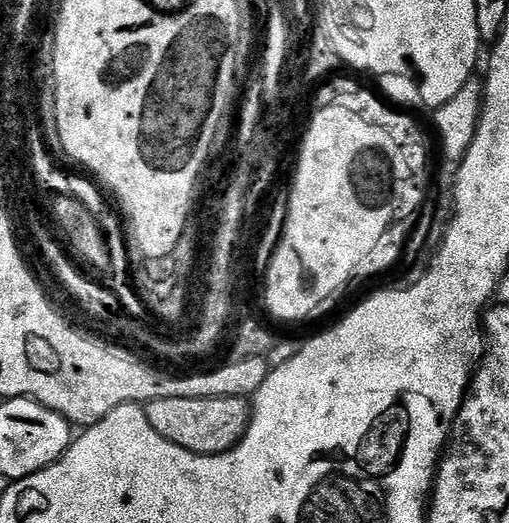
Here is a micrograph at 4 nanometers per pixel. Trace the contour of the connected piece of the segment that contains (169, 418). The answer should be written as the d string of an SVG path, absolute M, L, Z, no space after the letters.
M245 396L212 398L156 398L144 405L152 430L168 442L201 456L215 456L232 450L244 438L250 425L252 404Z

